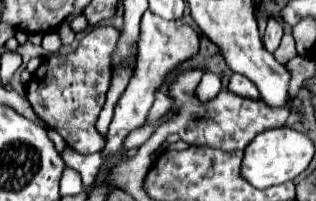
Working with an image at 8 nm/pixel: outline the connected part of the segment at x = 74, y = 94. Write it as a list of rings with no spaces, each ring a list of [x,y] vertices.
[[[113,26],[91,28],[73,52],[43,58],[27,84],[27,100],[31,100],[35,114],[45,120],[51,130],[59,132],[67,146],[79,154],[93,154],[105,148],[107,140],[97,132],[95,122],[111,86],[113,52],[119,36],[121,32]]]

